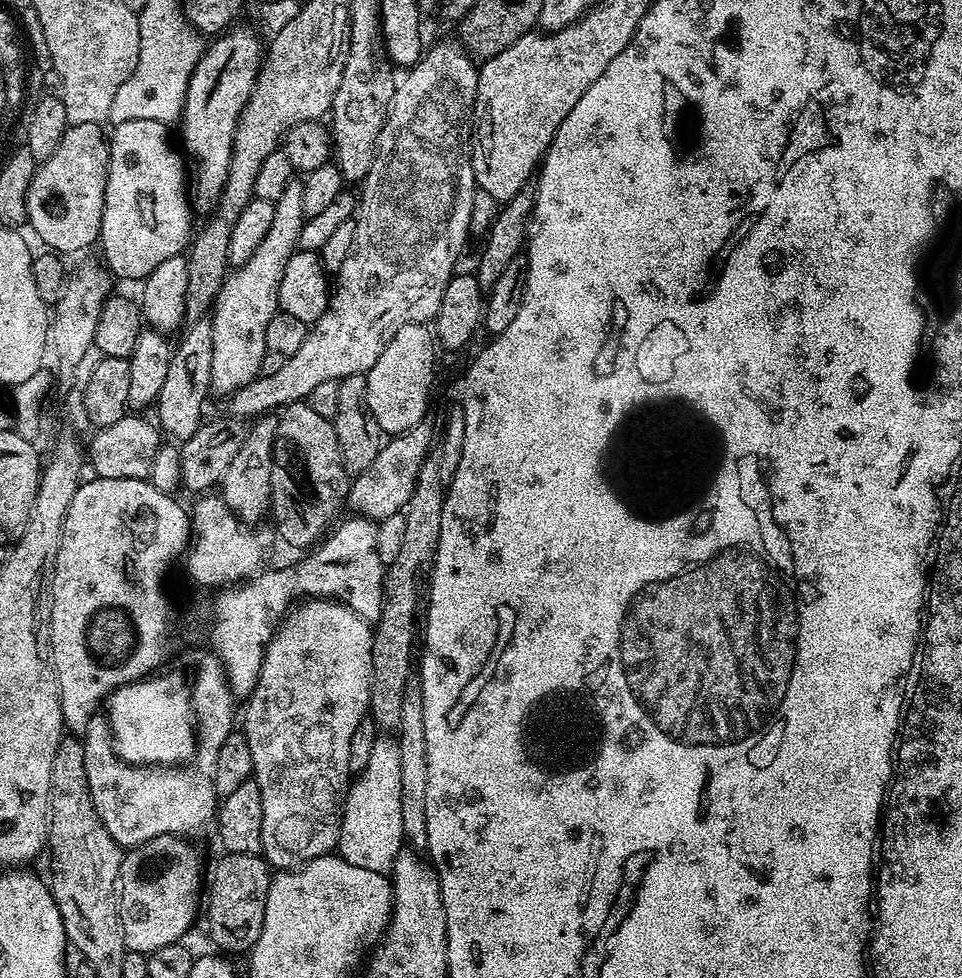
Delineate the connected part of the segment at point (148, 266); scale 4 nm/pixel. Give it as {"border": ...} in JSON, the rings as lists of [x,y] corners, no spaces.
{"border":[[[146,120],[123,122],[122,125],[118,125],[111,129],[110,139],[108,140],[109,164],[108,177],[106,178],[105,186],[105,206],[102,210],[98,249],[100,248],[101,254],[104,255],[104,260],[108,263],[108,265],[106,265],[107,271],[111,273],[113,277],[117,278],[117,276],[121,276],[124,280],[136,280],[136,282],[143,281],[144,277],[148,276],[153,270],[155,270],[161,262],[166,262],[166,258],[179,256],[189,247],[190,237],[194,232],[194,224],[192,228],[192,216],[194,217],[194,212],[190,207],[189,193],[186,191],[186,160],[178,151],[174,140],[174,145],[172,145],[172,140],[168,137],[168,132],[170,132],[169,125],[158,121]]]}

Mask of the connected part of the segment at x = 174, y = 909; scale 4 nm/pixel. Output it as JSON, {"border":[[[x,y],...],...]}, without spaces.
{"border":[[[168,835],[158,836],[150,838],[142,844],[136,847],[129,847],[127,851],[123,853],[121,858],[121,872],[119,883],[119,905],[121,924],[125,930],[125,946],[129,952],[142,952],[149,953],[154,950],[162,950],[162,946],[170,946],[171,944],[181,943],[185,939],[184,935],[188,932],[188,927],[192,924],[192,919],[196,916],[196,903],[201,903],[202,900],[202,880],[200,884],[200,852],[194,845],[190,844],[189,839],[186,839],[183,835]]]}

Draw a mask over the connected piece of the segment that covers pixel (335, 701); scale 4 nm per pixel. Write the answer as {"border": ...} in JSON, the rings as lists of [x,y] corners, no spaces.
{"border":[[[304,598],[280,621],[280,626],[273,634],[272,641],[266,646],[258,682],[246,698],[245,704],[248,705],[244,708],[242,731],[246,742],[250,742],[253,777],[258,790],[262,790],[262,846],[260,852],[273,869],[299,868],[301,864],[310,862],[314,858],[329,855],[339,845],[340,814],[346,789],[350,783],[348,771],[350,738],[354,735],[354,730],[358,730],[358,722],[362,722],[369,715],[368,703],[372,689],[372,634],[373,629],[370,627],[369,621],[358,618],[358,614],[354,614],[354,610],[350,610],[350,606],[327,598]]]}

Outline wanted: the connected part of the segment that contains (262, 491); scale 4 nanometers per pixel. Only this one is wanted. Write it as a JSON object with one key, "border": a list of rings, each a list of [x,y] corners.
{"border":[[[265,414],[247,429],[247,436],[234,460],[227,466],[224,476],[218,483],[218,492],[224,505],[236,515],[243,524],[259,525],[260,519],[267,517],[272,502],[272,447],[276,437],[277,417]]]}

